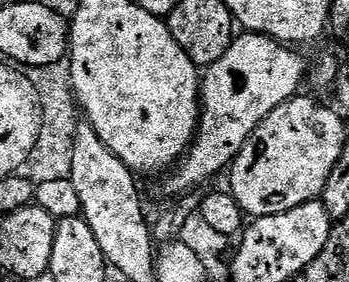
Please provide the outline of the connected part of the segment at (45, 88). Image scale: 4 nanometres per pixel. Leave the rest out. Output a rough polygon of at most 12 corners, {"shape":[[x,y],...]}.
{"shape":[[71,68],[28,69],[40,93],[48,149],[22,175],[35,186],[69,179],[78,122]]}

